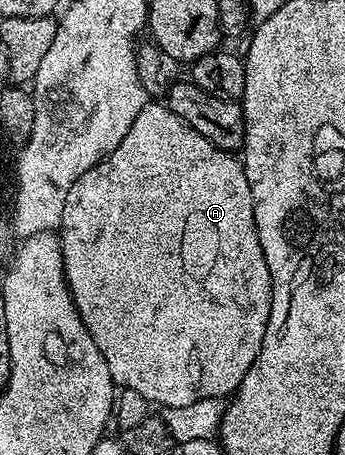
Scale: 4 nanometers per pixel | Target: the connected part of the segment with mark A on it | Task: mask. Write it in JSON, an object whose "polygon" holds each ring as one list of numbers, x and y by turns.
{"polygon":[[148,103,139,112,137,119,133,119,129,135,121,139,116,149,101,163,97,163,97,167,85,171,85,175,81,175,73,187,69,187,57,236,63,245,63,270,67,276,71,301,77,307,89,335,93,335,93,343,97,343,101,355,105,355,105,363,109,363,109,375,120,390,128,389,163,409,189,407,189,403,197,403,197,399,227,399,234,394,241,379,245,379,245,371,249,371,249,367,253,367,253,359,257,359,271,314,271,276,253,219,253,195,249,179,245,179,242,160,235,153,213,147,205,135,193,131,189,123,173,115,166,104]]}

